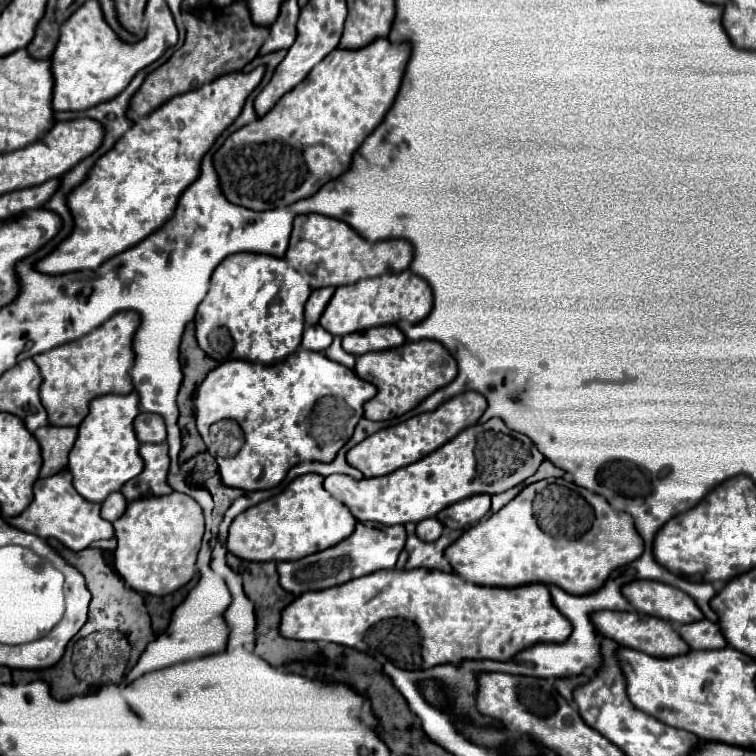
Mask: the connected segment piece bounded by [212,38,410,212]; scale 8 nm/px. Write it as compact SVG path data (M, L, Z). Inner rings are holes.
M378 38L360 50L336 48L324 64L316 64L316 68L312 68L312 76L308 76L300 88L294 88L288 96L282 96L272 112L230 134L214 152L214 168L226 200L254 212L290 206L296 200L312 196L328 180L334 180L346 172L356 148L390 110L400 88L408 56L408 44L390 44L386 38Z

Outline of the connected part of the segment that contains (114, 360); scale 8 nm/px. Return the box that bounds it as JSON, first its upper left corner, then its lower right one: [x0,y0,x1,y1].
[34,312,140,426]

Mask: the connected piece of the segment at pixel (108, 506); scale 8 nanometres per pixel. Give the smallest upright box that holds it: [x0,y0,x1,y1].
[102,492,126,522]

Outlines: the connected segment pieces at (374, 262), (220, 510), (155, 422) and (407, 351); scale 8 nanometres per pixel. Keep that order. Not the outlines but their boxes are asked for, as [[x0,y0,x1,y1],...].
[[284,214,414,288],[206,474,240,518],[134,414,166,444],[354,340,458,422]]

